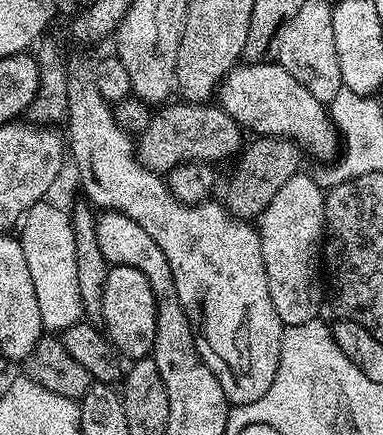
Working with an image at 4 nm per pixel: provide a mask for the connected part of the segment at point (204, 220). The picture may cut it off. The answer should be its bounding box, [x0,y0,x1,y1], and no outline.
[64,58,284,407]

